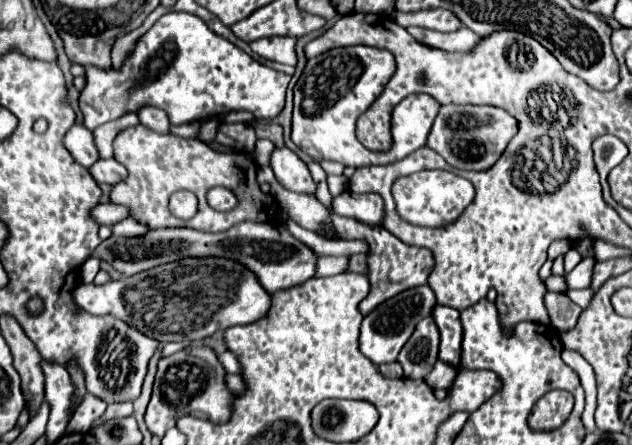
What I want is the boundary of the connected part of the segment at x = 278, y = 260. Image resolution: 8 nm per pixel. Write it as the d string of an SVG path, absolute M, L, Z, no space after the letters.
M241 222L225 232L199 232L191 228L159 228L149 230L143 236L123 238L111 236L103 240L91 254L101 262L109 262L123 276L133 276L137 272L155 268L159 264L175 262L187 256L223 256L229 260L239 260L245 268L251 268L259 276L259 284L267 288L269 294L301 284L315 274L317 256L295 240L283 226L261 226L255 222Z

